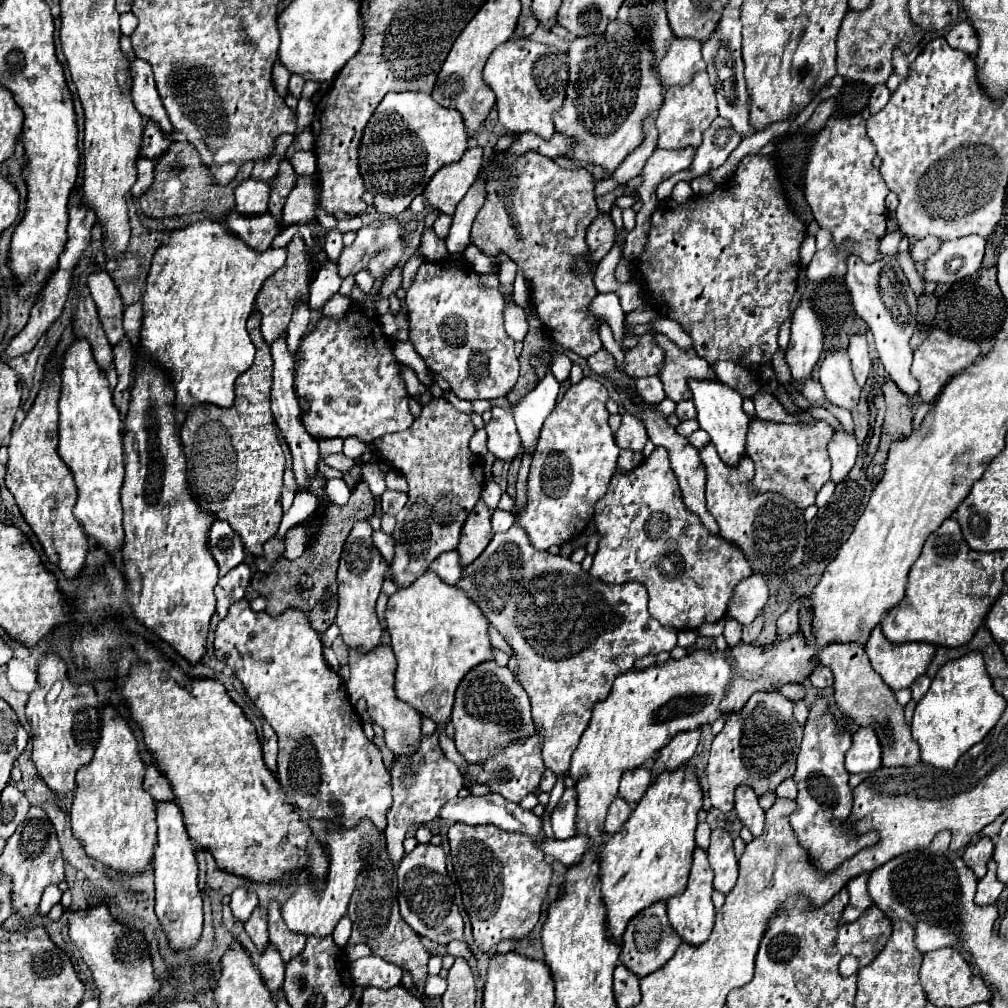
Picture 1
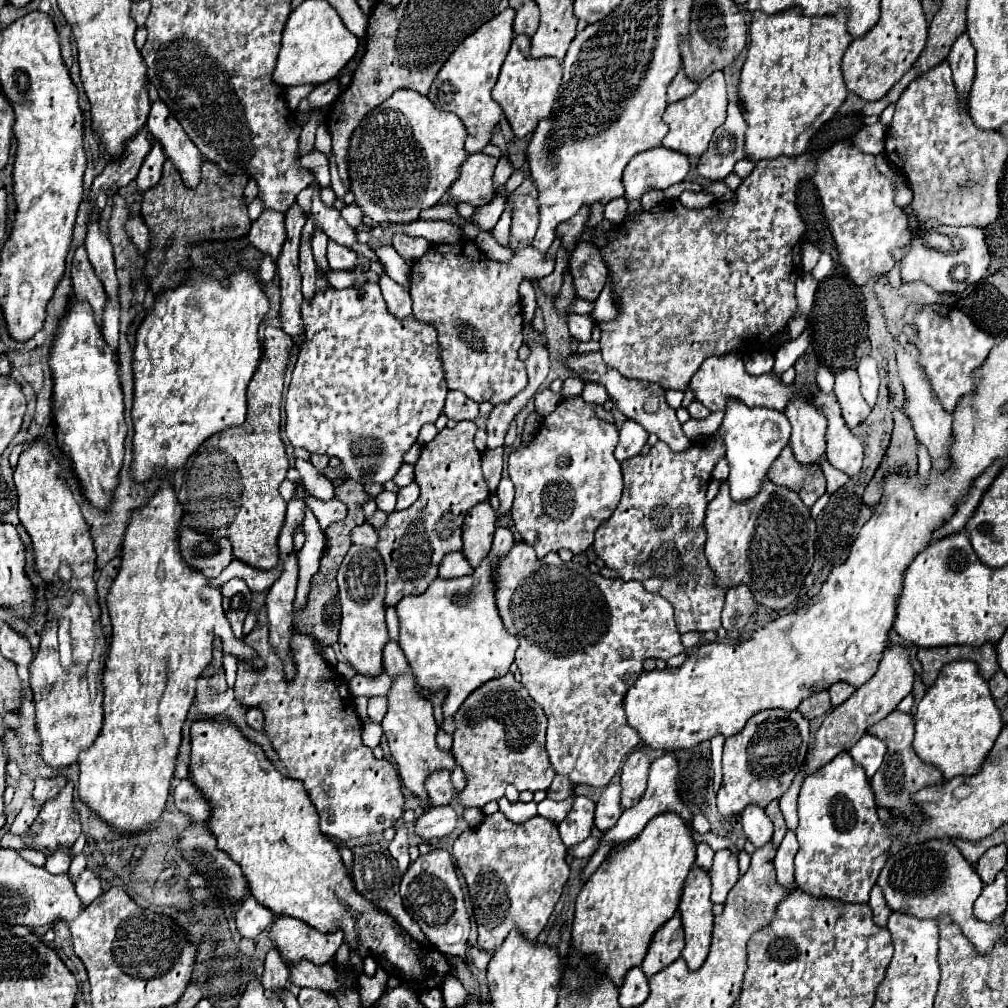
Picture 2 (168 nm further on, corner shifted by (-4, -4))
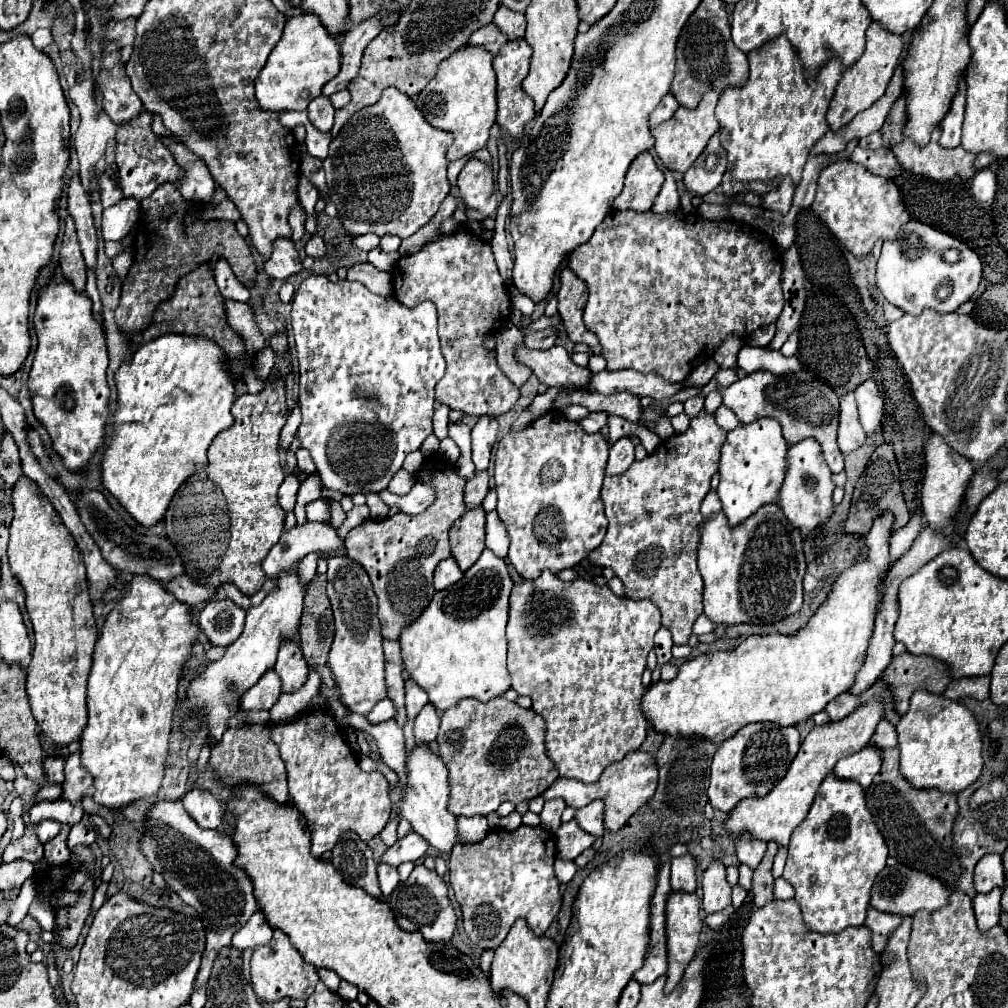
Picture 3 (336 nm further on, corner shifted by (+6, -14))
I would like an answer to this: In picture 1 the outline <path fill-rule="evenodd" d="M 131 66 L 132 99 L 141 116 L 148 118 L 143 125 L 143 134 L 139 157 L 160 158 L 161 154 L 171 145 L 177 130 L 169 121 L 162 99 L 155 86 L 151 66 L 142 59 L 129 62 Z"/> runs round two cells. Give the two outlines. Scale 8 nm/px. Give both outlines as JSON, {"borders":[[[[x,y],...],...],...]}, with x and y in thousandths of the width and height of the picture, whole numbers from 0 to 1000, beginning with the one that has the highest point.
{"borders":[[[[141,59],[129,61],[128,63],[132,75],[131,98],[137,111],[140,115],[153,120],[164,135],[175,135],[176,129],[168,120],[155,88],[150,65]]],[[[147,118],[145,124],[142,124],[138,156],[154,160],[167,148],[172,139],[171,135],[164,135],[159,126]]]]}

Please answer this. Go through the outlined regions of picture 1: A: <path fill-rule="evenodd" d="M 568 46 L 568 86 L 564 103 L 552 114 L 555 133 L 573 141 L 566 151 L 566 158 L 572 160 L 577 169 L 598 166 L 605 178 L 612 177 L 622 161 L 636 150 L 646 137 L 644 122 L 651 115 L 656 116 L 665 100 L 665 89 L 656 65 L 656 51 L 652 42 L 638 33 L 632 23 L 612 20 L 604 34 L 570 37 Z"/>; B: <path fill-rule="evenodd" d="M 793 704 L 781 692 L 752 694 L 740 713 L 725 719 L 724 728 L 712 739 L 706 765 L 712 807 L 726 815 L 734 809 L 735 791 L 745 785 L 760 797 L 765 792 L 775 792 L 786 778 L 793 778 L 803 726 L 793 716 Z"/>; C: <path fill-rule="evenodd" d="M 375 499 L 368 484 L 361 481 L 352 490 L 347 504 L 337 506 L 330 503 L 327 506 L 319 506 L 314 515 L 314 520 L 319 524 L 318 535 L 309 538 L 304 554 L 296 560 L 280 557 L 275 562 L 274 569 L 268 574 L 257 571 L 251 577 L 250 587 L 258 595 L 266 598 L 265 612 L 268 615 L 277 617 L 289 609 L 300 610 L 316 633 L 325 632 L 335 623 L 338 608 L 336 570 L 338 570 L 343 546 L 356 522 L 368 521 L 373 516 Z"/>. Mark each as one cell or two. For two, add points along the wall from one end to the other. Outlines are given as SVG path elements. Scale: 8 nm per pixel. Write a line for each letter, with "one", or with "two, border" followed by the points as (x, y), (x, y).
A: one
B: one
C: one

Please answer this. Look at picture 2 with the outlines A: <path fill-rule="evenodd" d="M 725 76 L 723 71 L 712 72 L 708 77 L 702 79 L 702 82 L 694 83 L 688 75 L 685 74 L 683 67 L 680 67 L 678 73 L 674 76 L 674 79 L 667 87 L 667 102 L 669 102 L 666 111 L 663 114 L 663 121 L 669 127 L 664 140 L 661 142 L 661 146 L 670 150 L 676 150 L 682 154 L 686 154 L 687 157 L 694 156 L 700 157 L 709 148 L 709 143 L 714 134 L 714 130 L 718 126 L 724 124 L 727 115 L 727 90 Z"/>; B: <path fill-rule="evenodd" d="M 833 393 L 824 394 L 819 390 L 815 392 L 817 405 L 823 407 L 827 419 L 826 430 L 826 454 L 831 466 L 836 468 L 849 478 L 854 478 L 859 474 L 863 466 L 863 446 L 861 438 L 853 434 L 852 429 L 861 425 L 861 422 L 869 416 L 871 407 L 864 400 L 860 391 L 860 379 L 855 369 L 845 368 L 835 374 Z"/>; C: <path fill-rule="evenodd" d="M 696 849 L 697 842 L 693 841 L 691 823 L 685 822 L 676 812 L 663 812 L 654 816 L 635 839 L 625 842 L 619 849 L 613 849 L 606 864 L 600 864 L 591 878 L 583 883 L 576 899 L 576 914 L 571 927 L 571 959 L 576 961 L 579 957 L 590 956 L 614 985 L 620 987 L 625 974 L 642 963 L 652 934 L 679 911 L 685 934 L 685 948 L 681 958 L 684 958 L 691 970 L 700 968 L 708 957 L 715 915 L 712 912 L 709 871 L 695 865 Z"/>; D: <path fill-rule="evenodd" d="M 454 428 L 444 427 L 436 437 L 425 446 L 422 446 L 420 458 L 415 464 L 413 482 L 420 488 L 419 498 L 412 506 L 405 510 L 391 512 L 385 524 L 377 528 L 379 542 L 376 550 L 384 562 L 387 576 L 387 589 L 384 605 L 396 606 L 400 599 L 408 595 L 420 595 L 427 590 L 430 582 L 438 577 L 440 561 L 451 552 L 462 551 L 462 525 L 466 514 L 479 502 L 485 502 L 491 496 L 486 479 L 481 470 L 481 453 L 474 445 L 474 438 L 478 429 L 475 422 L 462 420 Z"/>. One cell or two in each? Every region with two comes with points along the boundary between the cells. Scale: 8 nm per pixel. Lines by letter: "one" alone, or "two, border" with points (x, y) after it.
A: two, border (699, 83), (692, 93), (669, 103)
B: two, border (834, 393), (841, 416), (851, 429)
C: two, border (694, 864), (683, 883), (677, 910)
D: one

